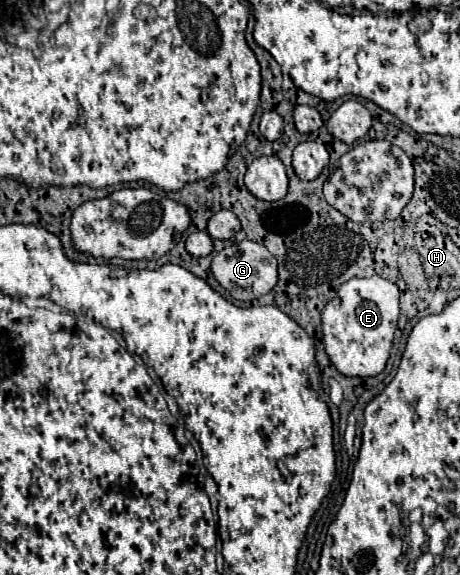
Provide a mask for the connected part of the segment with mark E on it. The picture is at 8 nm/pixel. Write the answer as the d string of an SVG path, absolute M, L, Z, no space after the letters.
M383 277L349 279L321 311L323 343L331 365L347 377L375 377L385 369L399 319L399 289Z

